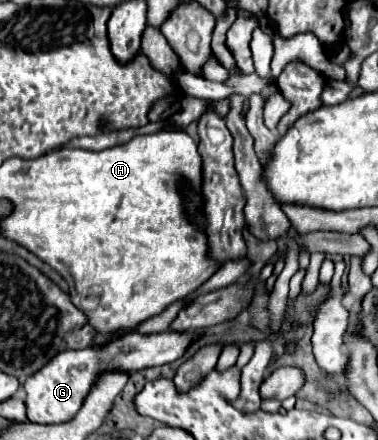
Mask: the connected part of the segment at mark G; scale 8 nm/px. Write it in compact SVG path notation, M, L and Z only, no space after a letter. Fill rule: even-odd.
M167 330L161 334L127 334L107 342L105 346L91 346L85 350L63 350L47 366L35 372L35 376L29 376L25 380L27 418L37 424L69 422L81 410L89 390L105 372L121 370L131 374L143 368L153 368L153 366L173 362L179 356L183 356L185 348L193 340L195 334L179 334Z

